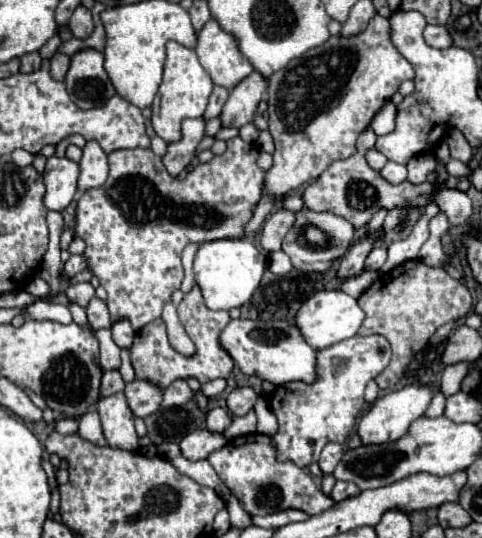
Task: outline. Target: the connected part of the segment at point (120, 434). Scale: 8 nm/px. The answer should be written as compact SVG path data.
M113 393L111 397L103 397L97 403L97 413L101 417L103 433L109 447L121 447L127 451L137 451L139 439L133 427L135 415L127 405L127 397L123 393Z

